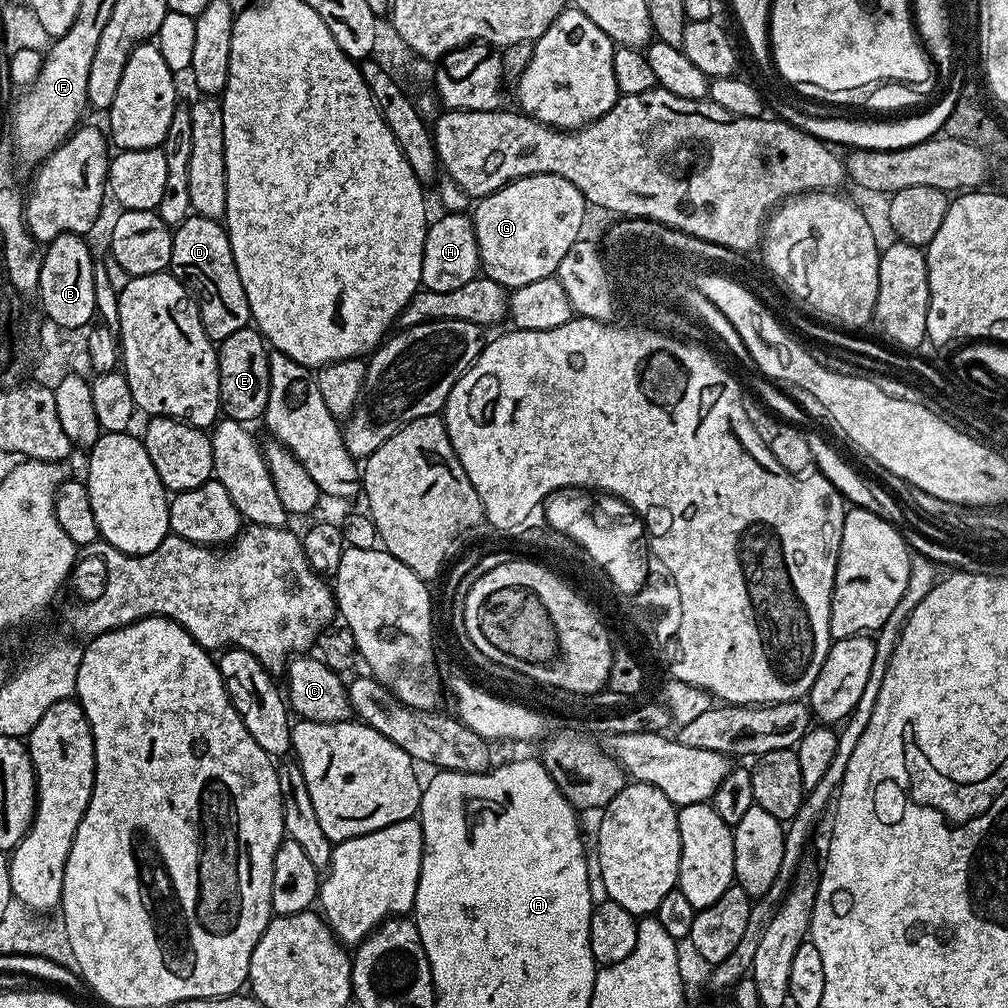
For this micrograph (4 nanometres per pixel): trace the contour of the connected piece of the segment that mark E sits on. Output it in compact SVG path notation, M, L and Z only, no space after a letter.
M255 327L234 330L230 338L219 341L216 361L220 375L220 411L229 420L259 421L270 394L269 345Z

